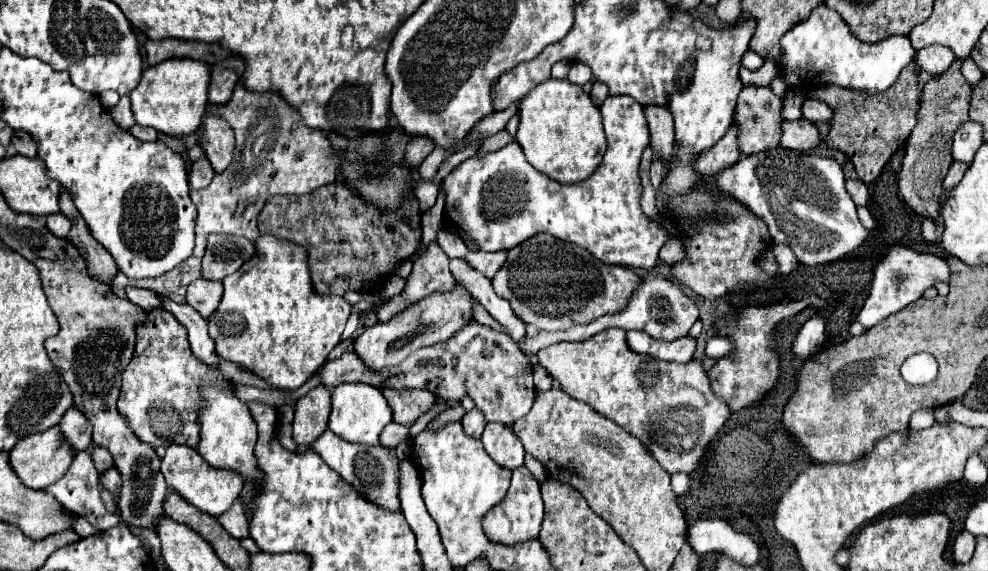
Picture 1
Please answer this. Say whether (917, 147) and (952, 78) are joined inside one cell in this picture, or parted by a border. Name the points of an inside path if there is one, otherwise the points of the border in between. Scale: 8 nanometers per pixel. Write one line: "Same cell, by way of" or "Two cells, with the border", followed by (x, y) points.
Same cell, by way of (931, 109)

